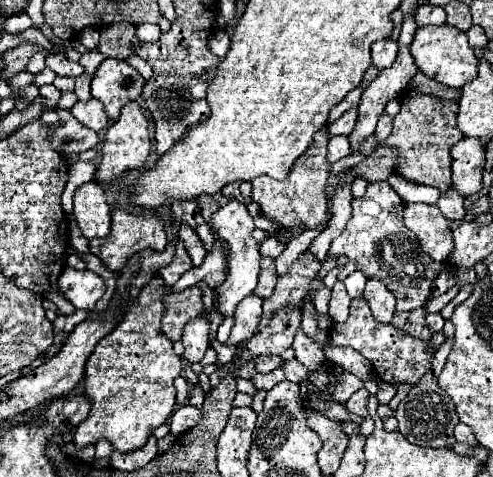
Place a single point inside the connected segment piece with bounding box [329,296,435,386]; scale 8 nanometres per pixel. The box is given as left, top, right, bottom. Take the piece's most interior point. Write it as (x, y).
(398, 358)

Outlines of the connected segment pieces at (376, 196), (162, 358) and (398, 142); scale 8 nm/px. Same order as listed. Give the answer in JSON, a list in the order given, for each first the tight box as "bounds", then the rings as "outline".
[{"bounds":[329,182,443,310],"outline":[[[371,182],[365,196],[353,200],[353,216],[347,228],[331,242],[329,256],[347,256],[357,262],[367,278],[383,282],[397,298],[397,310],[413,310],[429,300],[431,284],[443,264],[431,260],[403,224],[403,200],[389,182]]]},{"bounds":[75,276,181,452],"outline":[[[153,276],[151,282],[139,292],[139,296],[127,306],[121,322],[115,330],[99,340],[93,354],[85,364],[85,396],[91,402],[91,412],[85,422],[77,426],[75,446],[83,448],[89,444],[97,444],[97,440],[105,438],[117,452],[131,452],[147,444],[149,436],[157,426],[167,422],[173,414],[175,406],[175,388],[173,378],[181,374],[181,358],[173,352],[173,342],[161,332],[161,316],[163,316],[163,294],[165,284],[161,276]]]},{"bounds":[385,94,463,192],"outline":[[[429,94],[403,100],[399,114],[393,118],[393,130],[385,140],[387,146],[395,146],[399,150],[399,162],[395,164],[395,172],[415,184],[433,186],[439,192],[447,192],[451,188],[449,150],[455,142],[463,138],[457,128],[457,110],[457,102],[441,100]]]}]

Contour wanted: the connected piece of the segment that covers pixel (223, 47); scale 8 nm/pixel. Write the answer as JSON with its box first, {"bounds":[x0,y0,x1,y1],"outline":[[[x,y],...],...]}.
{"bounds":[209,32,231,58],"outline":[[[217,32],[217,34],[209,40],[209,48],[211,48],[219,58],[225,56],[225,52],[229,50],[229,44],[231,44],[231,38],[229,38],[229,34],[225,34],[225,32]]]}

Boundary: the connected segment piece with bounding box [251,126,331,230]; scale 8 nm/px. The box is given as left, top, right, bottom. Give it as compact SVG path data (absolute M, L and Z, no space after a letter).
M323 126L311 146L293 162L289 174L285 180L277 182L275 178L269 176L257 176L253 180L253 190L251 190L251 198L259 204L261 214L269 220L273 220L275 224L279 224L283 230L287 228L303 228L303 230L315 230L319 226L327 226L331 216L327 210L327 194L325 194L325 186L327 180L331 176L331 164L327 160L327 128Z

